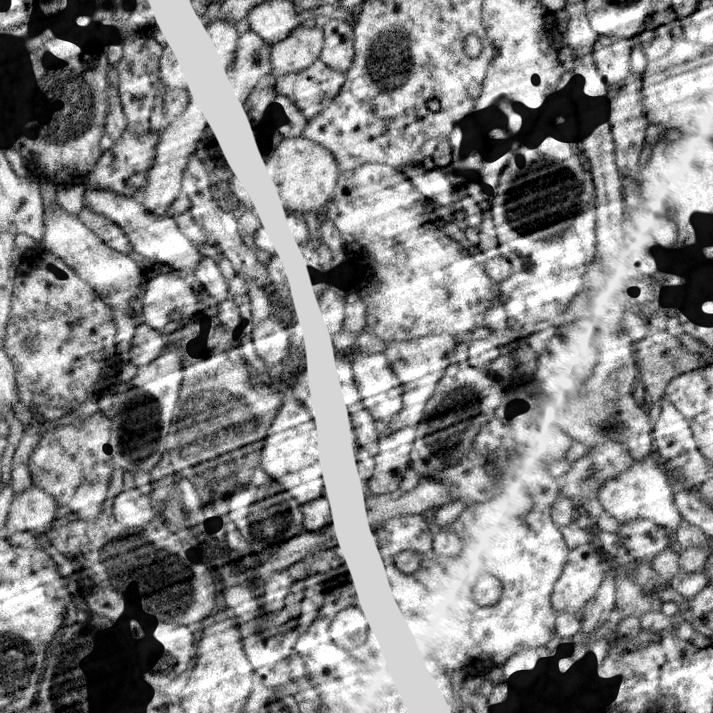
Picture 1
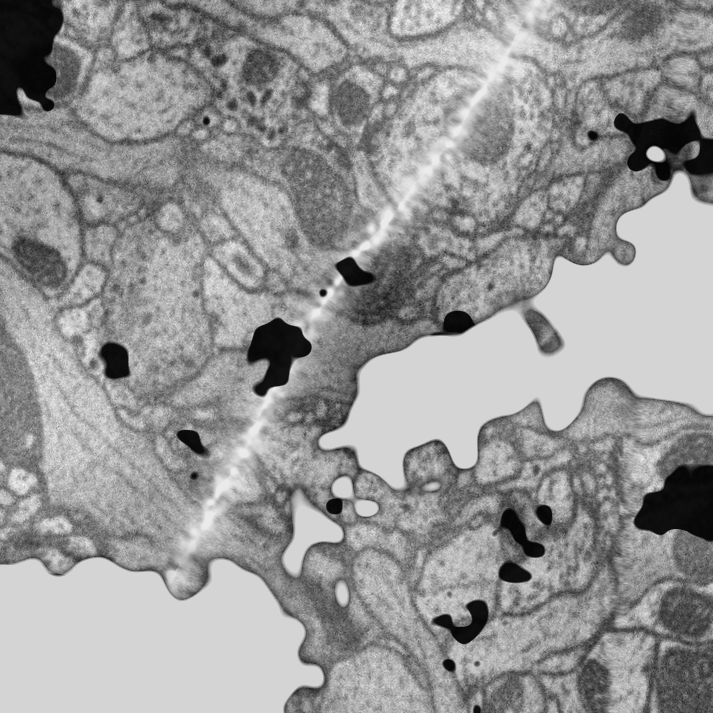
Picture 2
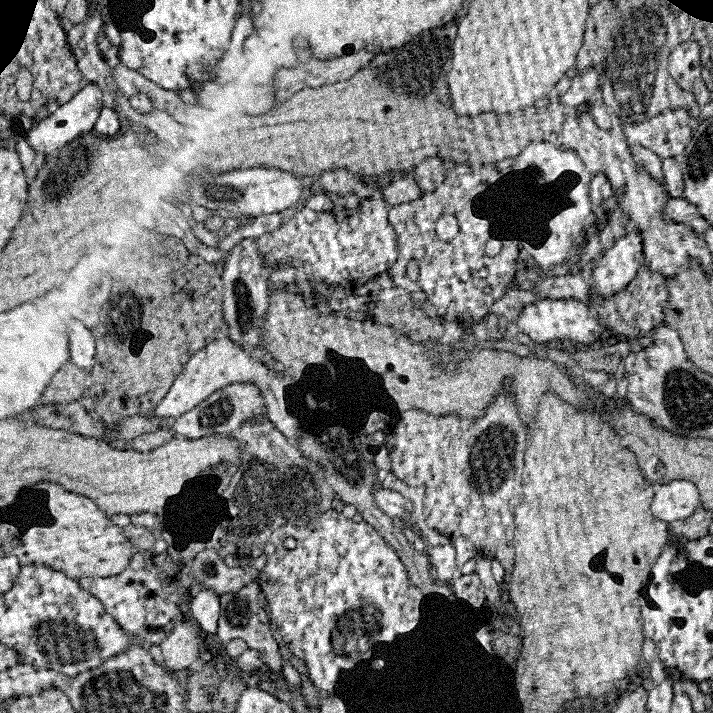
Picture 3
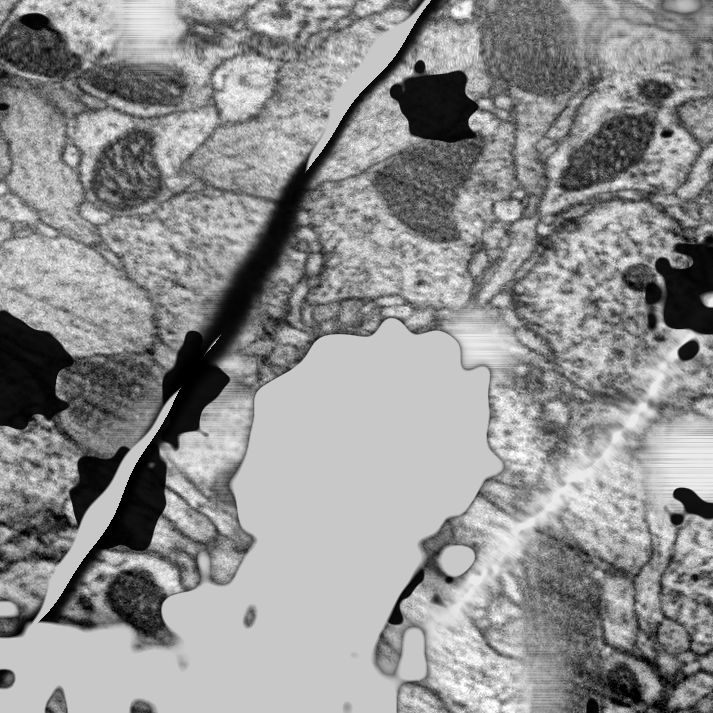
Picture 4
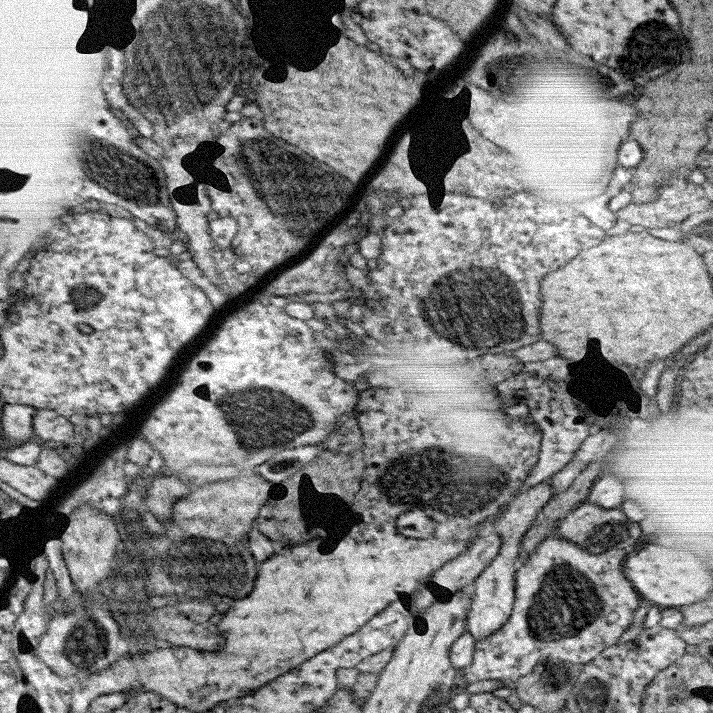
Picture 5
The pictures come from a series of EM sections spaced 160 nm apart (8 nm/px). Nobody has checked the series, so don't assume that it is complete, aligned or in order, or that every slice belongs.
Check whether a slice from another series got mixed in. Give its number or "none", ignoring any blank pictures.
1

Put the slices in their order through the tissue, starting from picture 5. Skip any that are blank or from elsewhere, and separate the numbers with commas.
5, 4, 3, 2

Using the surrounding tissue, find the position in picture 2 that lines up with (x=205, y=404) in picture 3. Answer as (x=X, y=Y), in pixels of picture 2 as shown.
(x=237, y=270)

